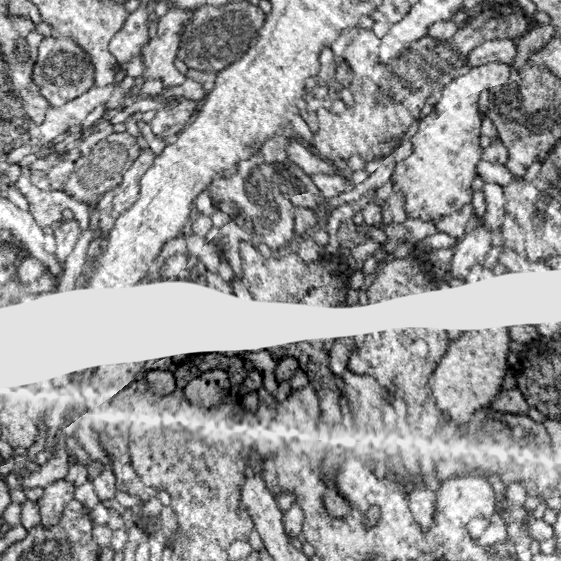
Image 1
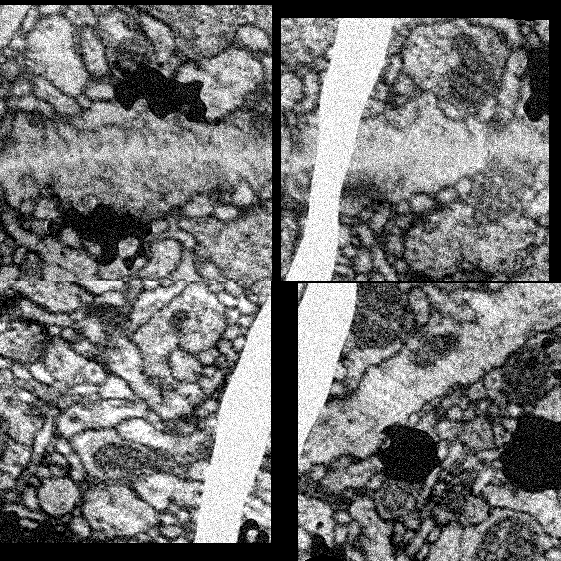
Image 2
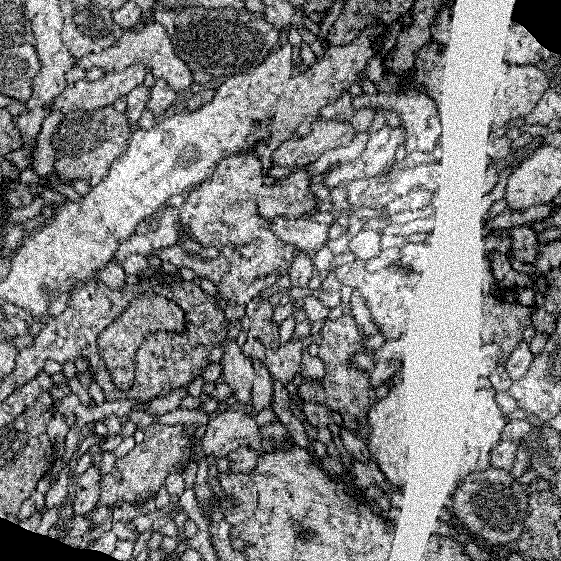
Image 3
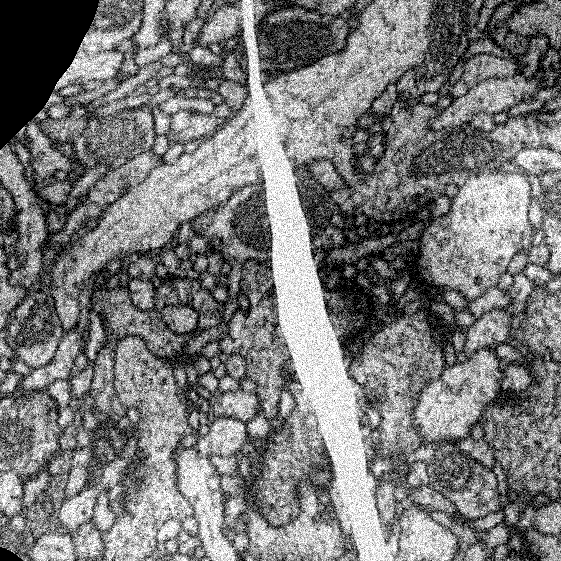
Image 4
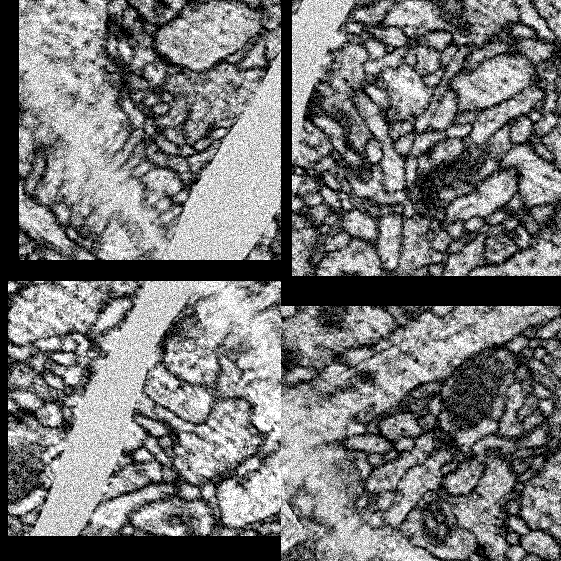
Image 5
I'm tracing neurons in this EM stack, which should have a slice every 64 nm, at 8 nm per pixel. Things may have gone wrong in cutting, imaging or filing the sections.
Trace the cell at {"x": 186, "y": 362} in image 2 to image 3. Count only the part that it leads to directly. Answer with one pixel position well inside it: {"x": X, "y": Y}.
{"x": 113, "y": 276}

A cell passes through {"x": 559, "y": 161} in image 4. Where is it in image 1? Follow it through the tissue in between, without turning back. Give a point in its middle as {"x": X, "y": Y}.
{"x": 503, "y": 50}

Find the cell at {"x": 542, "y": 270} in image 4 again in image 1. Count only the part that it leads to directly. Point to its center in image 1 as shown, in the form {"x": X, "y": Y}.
{"x": 497, "y": 173}

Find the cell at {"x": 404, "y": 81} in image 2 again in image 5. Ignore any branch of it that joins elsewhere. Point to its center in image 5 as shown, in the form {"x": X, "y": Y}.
{"x": 428, "y": 59}

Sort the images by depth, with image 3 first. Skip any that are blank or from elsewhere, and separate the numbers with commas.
3, 5, 1, 4, 2

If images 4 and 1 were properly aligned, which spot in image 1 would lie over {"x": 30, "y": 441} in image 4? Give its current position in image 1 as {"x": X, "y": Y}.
{"x": 71, "y": 548}

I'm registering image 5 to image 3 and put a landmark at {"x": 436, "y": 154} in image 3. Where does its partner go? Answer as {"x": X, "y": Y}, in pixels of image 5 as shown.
{"x": 495, "y": 143}

